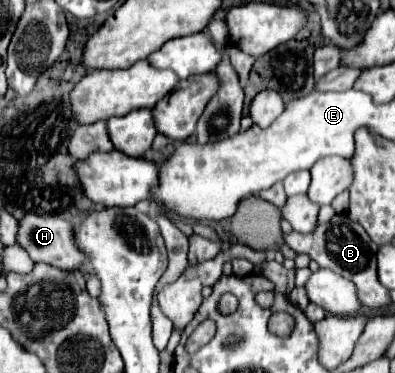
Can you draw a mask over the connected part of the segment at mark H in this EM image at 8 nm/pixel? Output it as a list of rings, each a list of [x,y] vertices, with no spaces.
[[[26,214],[20,220],[20,230],[18,230],[18,244],[28,250],[30,258],[34,262],[46,262],[52,264],[60,270],[80,270],[86,262],[88,256],[76,246],[76,238],[72,238],[74,226],[62,218],[56,216],[38,216],[38,214]]]

